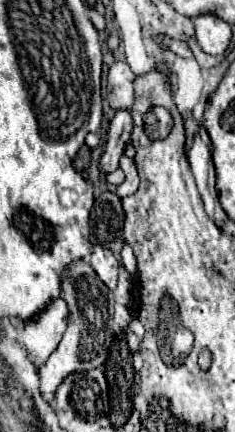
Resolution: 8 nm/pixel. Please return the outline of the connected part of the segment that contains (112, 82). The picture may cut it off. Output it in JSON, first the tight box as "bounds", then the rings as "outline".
{"bounds":[107,61,135,111],"outline":[[[119,61],[119,63],[115,63],[109,69],[109,77],[107,77],[107,97],[109,97],[111,109],[115,109],[115,111],[119,111],[119,109],[131,111],[133,101],[135,101],[133,81],[135,81],[135,75],[129,69],[127,63],[121,63]]]}

